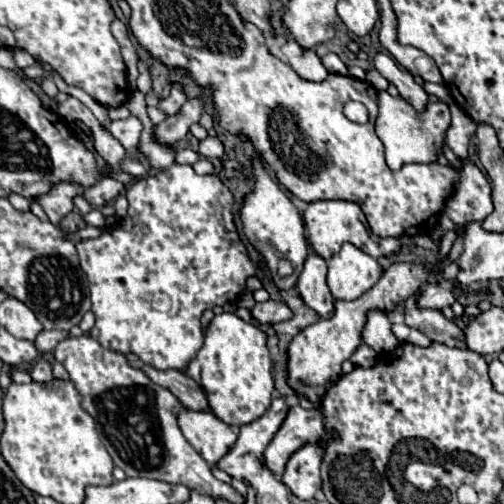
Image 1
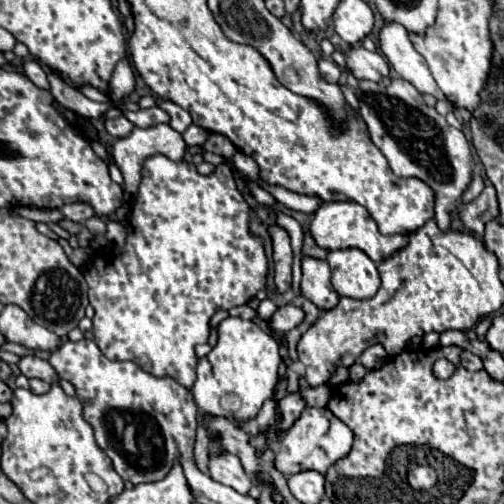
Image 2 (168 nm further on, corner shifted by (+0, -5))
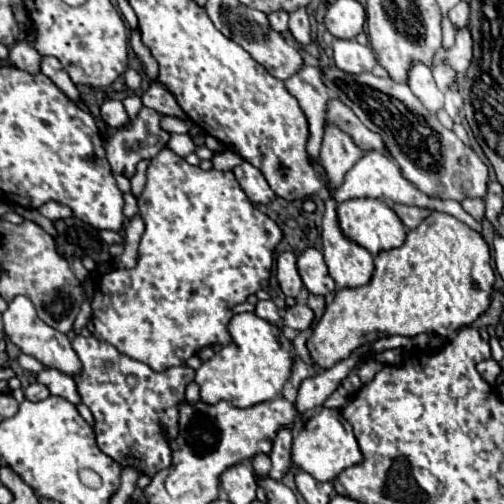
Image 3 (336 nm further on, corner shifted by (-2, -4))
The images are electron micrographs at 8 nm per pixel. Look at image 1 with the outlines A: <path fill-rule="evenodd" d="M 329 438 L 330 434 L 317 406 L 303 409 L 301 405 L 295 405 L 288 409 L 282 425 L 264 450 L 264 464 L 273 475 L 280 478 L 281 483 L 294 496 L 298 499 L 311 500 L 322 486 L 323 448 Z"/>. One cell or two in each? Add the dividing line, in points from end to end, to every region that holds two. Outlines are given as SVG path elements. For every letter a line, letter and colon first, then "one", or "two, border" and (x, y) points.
A: two, border (323, 447), (318, 441), (304, 442), (287, 459), (283, 472), (279, 477)

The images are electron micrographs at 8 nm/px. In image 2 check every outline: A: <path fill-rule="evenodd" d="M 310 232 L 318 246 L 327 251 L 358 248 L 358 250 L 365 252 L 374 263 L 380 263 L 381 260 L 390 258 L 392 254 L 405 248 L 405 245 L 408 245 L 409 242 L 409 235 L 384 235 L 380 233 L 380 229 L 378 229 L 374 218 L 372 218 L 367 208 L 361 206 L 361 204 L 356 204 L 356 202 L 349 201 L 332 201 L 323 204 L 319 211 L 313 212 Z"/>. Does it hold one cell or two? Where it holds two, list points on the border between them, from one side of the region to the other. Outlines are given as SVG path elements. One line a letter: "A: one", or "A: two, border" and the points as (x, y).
A: one

